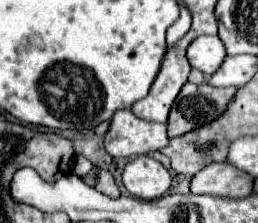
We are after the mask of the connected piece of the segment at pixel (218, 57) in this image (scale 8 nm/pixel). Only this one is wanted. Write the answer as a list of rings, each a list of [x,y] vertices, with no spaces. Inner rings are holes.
[[[217,35],[197,37],[187,49],[187,59],[191,67],[203,71],[205,75],[213,75],[221,67],[225,55],[225,47]]]

